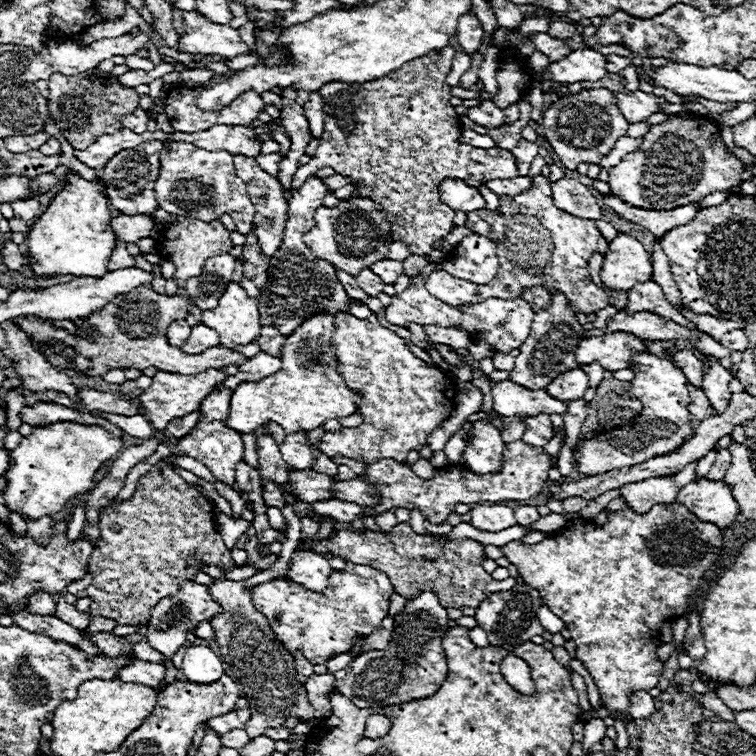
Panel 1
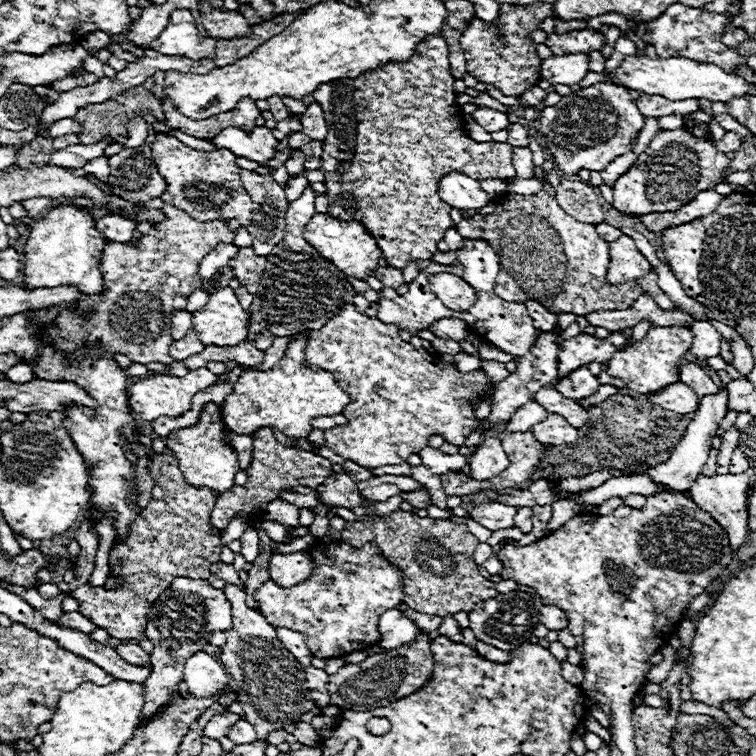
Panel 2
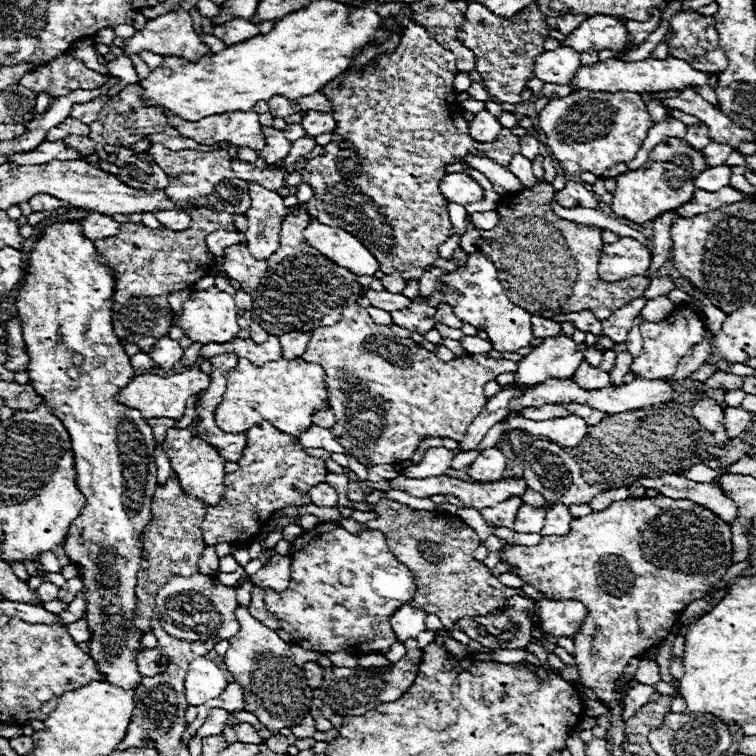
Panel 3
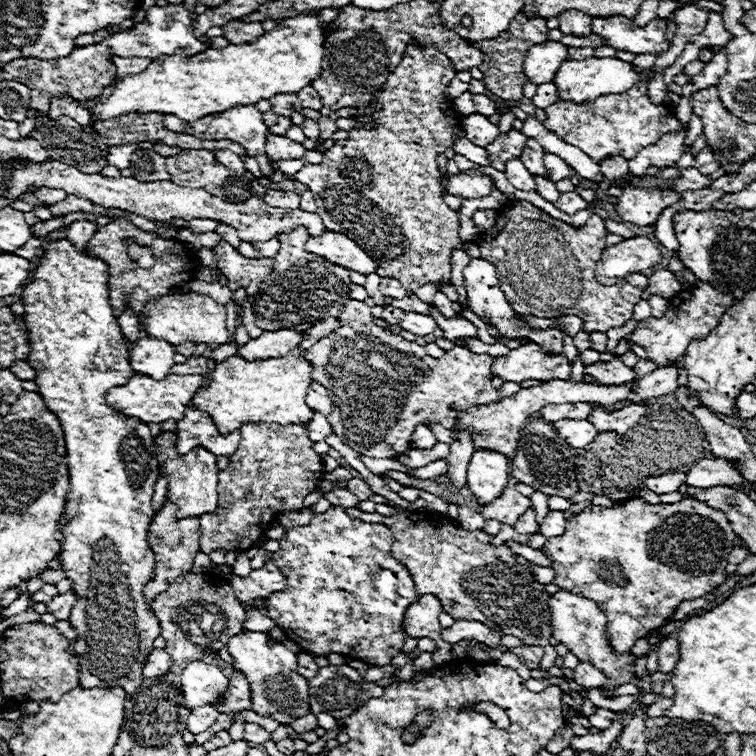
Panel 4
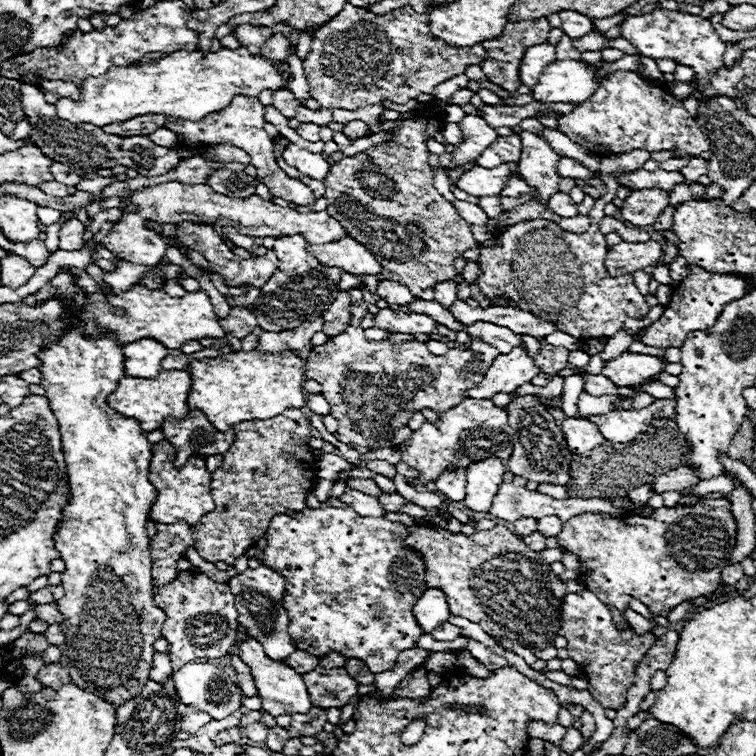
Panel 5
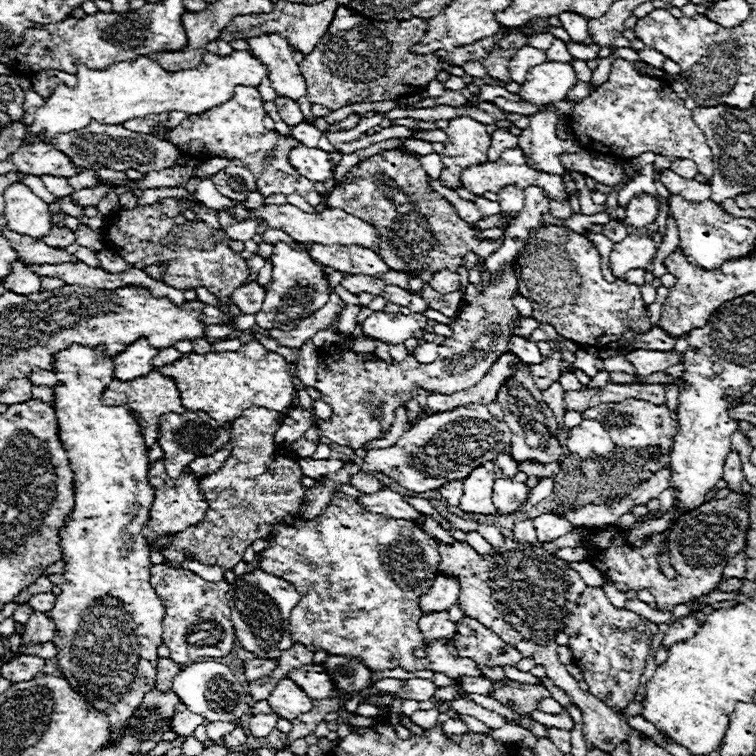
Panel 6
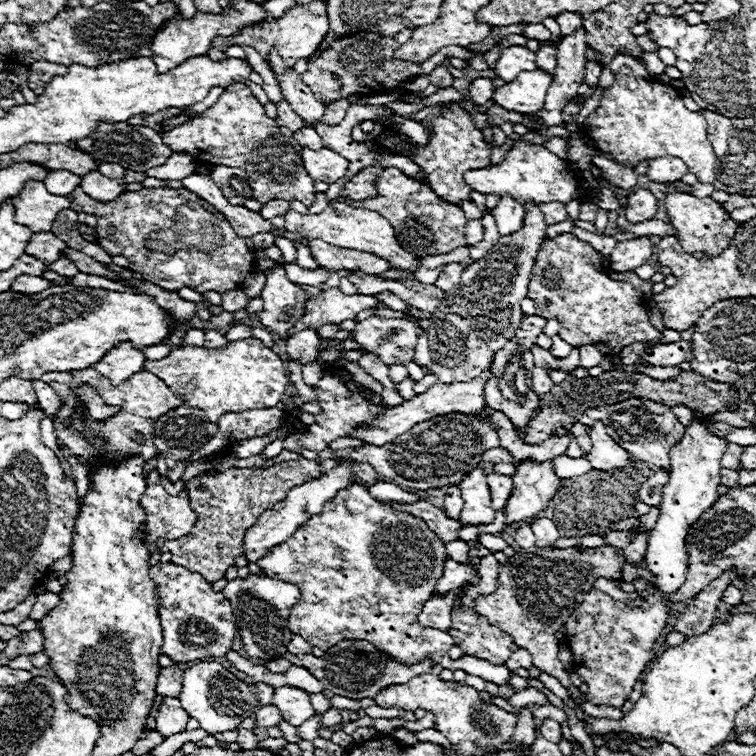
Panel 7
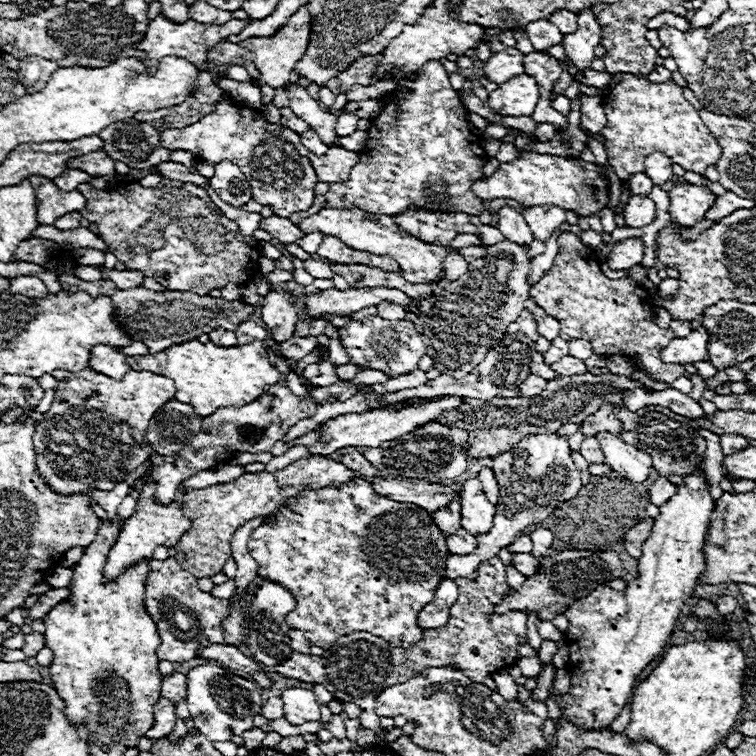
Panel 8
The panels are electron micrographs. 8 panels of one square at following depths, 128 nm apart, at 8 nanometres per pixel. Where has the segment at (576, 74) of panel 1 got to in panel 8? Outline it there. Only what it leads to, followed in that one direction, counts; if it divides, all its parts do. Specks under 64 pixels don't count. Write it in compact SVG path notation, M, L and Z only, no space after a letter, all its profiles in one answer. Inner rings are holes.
M506 48L502 52L496 52L488 62L484 62L484 76L496 84L508 82L514 76L524 74L522 58L524 54L518 52L516 48Z

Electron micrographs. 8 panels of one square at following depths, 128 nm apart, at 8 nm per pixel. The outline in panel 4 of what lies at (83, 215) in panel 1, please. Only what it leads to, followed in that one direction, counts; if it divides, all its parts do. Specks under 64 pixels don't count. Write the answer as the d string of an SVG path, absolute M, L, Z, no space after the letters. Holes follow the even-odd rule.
M54 240L44 246L44 256L34 278L22 290L26 306L26 324L32 332L32 352L28 362L36 368L36 384L46 406L56 412L66 440L66 462L70 470L70 492L64 508L62 532L62 570L72 582L76 608L70 612L70 626L78 634L78 642L70 652L80 664L82 688L124 688L132 696L142 684L142 666L152 642L160 636L160 620L144 600L144 586L154 576L154 554L148 546L148 526L152 522L152 494L158 480L158 460L154 438L148 424L134 418L122 418L106 406L106 392L112 386L126 384L134 372L128 362L128 340L112 314L106 264L78 252L68 240Z

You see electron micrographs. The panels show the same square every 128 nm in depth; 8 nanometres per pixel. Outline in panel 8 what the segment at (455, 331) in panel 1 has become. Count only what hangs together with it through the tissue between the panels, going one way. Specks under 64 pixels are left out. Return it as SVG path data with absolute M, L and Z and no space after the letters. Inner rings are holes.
M448 254L444 258L444 282L458 280L464 272L468 272L468 262L460 254Z

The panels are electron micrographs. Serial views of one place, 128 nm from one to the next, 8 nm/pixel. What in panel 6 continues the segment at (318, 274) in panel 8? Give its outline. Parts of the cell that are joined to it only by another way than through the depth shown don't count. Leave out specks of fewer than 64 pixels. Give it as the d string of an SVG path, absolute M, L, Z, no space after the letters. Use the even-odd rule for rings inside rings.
M268 228L264 234L262 234L262 240L264 242L269 242L275 244L278 241L282 241L288 243L292 246L296 245L297 243L285 232L278 230L278 229L270 229Z

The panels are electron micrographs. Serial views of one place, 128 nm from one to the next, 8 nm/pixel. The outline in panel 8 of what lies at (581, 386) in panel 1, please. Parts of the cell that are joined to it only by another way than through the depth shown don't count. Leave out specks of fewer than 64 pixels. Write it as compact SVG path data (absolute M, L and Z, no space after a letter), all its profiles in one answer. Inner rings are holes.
M698 326L692 330L686 338L672 340L662 352L660 360L666 364L694 364L694 362L706 362L708 360L708 342L710 334L704 326Z

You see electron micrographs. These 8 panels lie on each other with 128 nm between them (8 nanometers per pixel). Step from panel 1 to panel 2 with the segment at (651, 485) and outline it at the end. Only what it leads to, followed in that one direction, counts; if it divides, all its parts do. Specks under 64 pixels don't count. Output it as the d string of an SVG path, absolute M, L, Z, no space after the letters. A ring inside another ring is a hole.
M720 390L716 396L704 396L700 402L700 410L694 414L694 420L688 424L684 438L680 440L680 444L676 446L674 454L660 466L650 468L648 476L652 476L656 482L664 484L666 488L678 488L678 490L688 490L690 484L696 480L696 476L700 474L702 464L708 460L708 450L712 444L712 438L722 422L722 418L726 416L726 402L728 402L728 394L724 390Z

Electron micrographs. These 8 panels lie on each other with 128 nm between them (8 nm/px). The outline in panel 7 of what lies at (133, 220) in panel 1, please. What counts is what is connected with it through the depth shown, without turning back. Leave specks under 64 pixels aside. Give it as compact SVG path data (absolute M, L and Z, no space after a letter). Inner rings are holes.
M34 232L32 240L26 246L26 254L42 260L46 266L50 266L54 260L58 260L60 252L66 248L66 242L62 242L52 232Z

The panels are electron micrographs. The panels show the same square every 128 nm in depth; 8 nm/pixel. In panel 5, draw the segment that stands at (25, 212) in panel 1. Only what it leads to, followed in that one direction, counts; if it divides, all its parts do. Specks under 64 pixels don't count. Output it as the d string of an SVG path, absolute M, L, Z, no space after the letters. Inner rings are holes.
M52 180L52 182L44 182L44 184L38 184L38 188L40 188L44 194L48 194L48 196L58 196L58 198L68 196L68 186L64 186L64 184L56 182L56 180Z

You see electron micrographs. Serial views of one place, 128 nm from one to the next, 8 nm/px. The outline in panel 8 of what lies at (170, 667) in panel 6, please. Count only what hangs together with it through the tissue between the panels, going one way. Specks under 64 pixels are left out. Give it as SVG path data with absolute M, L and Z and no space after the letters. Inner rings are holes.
M174 672L170 676L164 676L162 680L162 690L160 690L160 696L172 700L172 702L180 702L186 698L186 676L180 674L180 672Z

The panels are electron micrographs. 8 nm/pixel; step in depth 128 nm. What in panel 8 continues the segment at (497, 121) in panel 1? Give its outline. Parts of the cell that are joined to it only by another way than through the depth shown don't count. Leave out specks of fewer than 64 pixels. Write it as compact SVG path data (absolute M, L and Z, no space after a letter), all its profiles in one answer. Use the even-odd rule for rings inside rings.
M442 62L424 64L416 70L416 80L396 82L394 92L386 92L376 98L382 104L382 112L372 118L370 128L366 130L366 146L360 152L360 162L352 168L350 180L330 184L330 190L324 194L324 208L364 208L370 214L388 214L396 216L408 208L428 208L434 212L464 212L470 216L482 214L482 200L474 196L472 184L482 178L482 166L487 162L483 140L472 134L468 128L468 114L456 92L450 86L448 74Z

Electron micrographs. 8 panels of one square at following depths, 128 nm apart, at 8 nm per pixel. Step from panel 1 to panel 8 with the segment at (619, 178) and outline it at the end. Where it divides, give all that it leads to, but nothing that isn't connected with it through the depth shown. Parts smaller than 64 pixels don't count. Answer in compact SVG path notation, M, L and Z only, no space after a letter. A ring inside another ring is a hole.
M630 196L626 210L624 210L624 220L626 226L632 228L644 228L648 224L652 224L656 218L656 206L650 198L644 196Z

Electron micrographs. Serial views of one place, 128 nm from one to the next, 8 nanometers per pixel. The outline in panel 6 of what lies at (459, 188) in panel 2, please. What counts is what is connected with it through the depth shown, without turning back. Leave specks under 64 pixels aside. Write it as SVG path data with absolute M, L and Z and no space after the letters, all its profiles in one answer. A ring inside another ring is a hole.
M508 148L496 162L486 162L486 164L478 164L478 166L470 166L462 172L462 186L466 190L470 190L472 194L482 196L484 192L500 192L506 186L518 186L518 188L528 188L528 186L538 186L544 188L544 194L550 200L568 200L570 194L564 188L564 178L558 174L548 174L548 172L540 172L536 168L532 168L522 152L522 148Z

